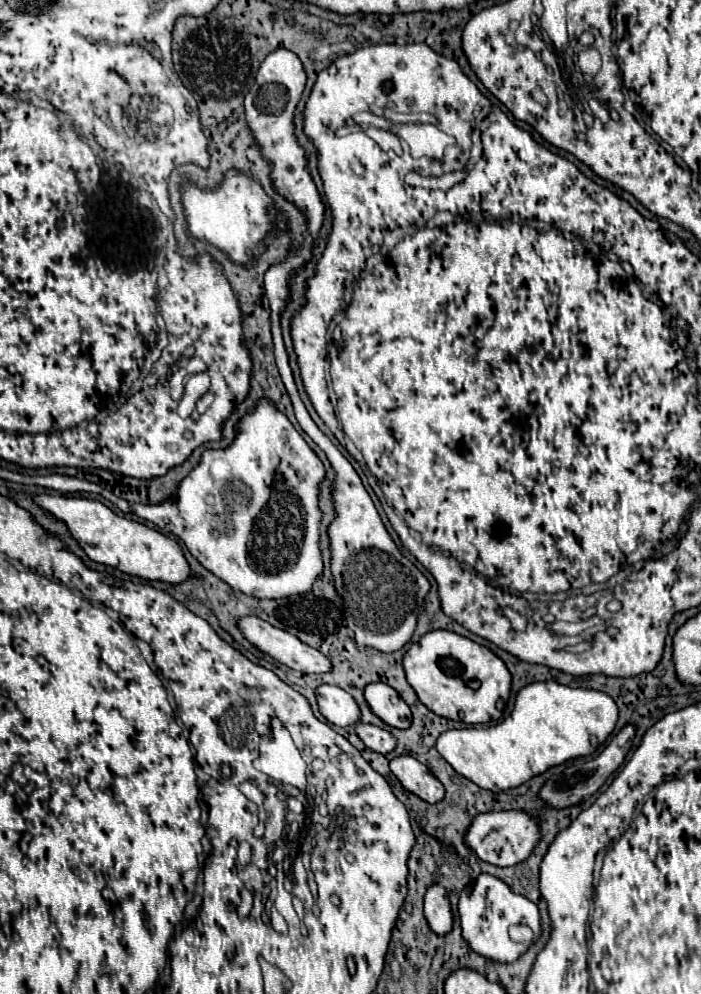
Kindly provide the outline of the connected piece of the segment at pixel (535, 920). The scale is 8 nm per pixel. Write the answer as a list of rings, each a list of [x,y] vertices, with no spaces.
[[[481,874],[477,880],[469,882],[465,890],[459,896],[459,922],[461,922],[461,936],[467,942],[467,946],[477,952],[483,958],[489,958],[493,962],[515,962],[523,952],[527,952],[529,944],[515,944],[509,940],[509,926],[511,924],[525,924],[529,926],[535,936],[539,936],[539,910],[533,902],[527,898],[521,898],[519,894],[513,894],[505,882],[491,874]]]

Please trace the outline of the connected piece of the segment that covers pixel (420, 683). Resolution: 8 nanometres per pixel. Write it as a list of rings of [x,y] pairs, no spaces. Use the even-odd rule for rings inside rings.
[[[449,630],[427,632],[419,642],[411,644],[403,656],[403,668],[417,698],[431,712],[449,720],[465,724],[485,724],[499,720],[503,714],[501,704],[509,700],[511,674],[503,660],[485,646]]]

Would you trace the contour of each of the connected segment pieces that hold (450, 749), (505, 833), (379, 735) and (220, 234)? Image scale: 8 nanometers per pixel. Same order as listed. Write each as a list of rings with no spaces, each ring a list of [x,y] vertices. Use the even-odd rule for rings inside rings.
[[[533,682],[517,692],[509,718],[489,728],[447,730],[437,738],[437,752],[451,768],[479,788],[501,792],[567,760],[593,754],[617,724],[617,704],[599,690],[569,688],[557,682]]]
[[[487,812],[475,816],[467,826],[465,846],[483,862],[493,866],[515,866],[531,854],[533,846],[537,844],[537,834],[537,820],[529,818],[525,812]]]
[[[357,722],[353,728],[355,728],[355,734],[363,740],[367,750],[385,754],[385,752],[391,752],[395,748],[393,736],[383,728],[377,728],[373,724],[363,724],[363,722]]]
[[[227,172],[217,192],[201,192],[193,186],[185,186],[183,192],[189,234],[195,238],[205,238],[237,264],[249,264],[251,254],[261,254],[265,250],[261,238],[277,220],[275,212],[269,210],[269,204],[271,200],[265,196],[263,188],[253,178],[237,172]]]

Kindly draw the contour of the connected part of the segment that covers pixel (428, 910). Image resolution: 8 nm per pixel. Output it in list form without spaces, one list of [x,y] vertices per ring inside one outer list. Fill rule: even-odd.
[[[439,884],[429,886],[425,892],[425,918],[431,926],[431,930],[439,936],[443,936],[451,930],[453,916],[451,916],[447,892]]]

